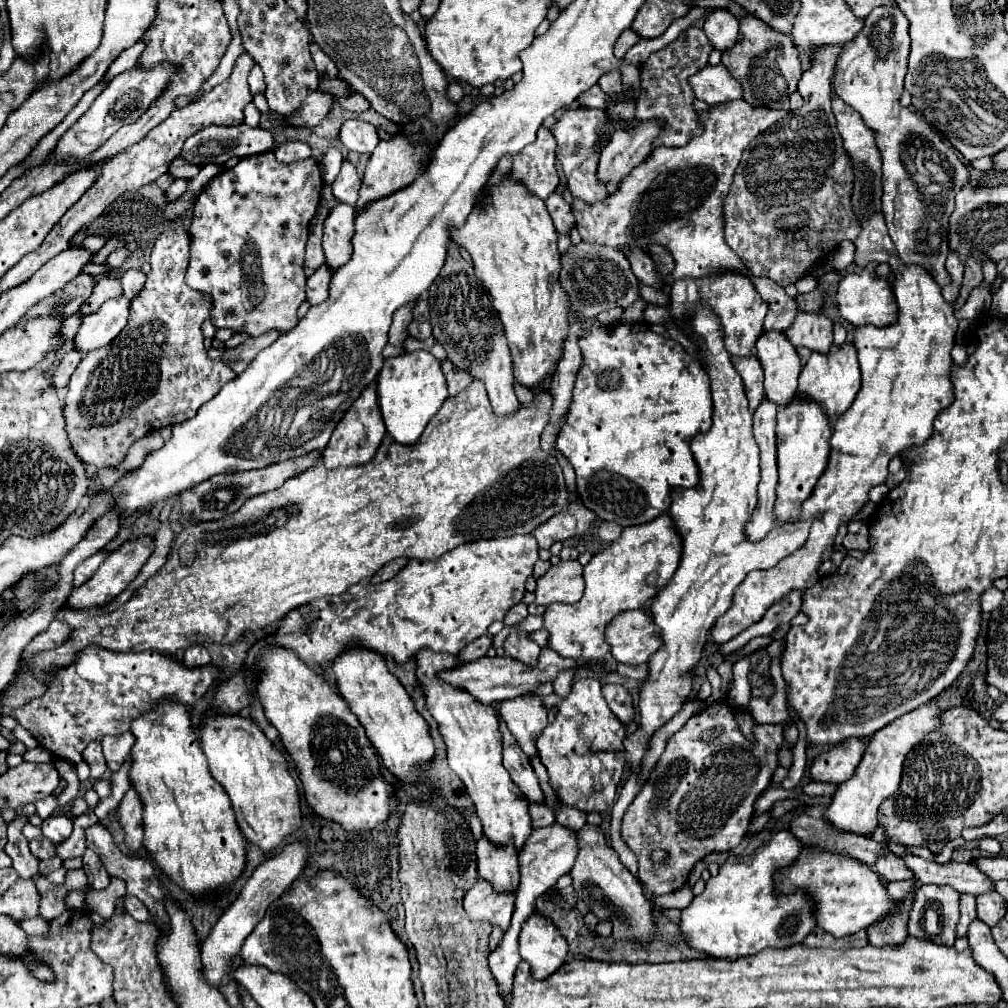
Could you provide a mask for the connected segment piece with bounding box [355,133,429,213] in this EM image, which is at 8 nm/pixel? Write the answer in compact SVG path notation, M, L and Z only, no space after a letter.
M395 135L391 141L381 141L377 145L377 149L373 151L367 167L365 167L365 173L363 173L363 185L359 189L359 199L357 199L357 213L363 211L369 203L377 201L377 199L383 199L387 195L393 195L395 191L411 185L417 177L419 177L419 171L421 171L421 165L425 163L423 159L429 157L429 147L411 147L409 139L405 135Z

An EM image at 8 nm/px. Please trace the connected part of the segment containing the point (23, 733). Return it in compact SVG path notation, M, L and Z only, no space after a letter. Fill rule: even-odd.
M17 725L15 729L13 729L13 735L17 737L17 741L21 741L21 743L25 743L27 745L27 749L35 749L37 747L37 741L35 741L35 737L27 731L27 729L23 729L21 725Z

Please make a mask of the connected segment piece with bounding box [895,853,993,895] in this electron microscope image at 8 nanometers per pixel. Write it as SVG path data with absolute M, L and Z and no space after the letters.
M895 855L905 861L905 867L913 871L913 877L919 883L945 883L957 891L967 891L971 895L981 895L993 889L987 887L987 879L983 879L983 875L979 875L979 871L975 871L975 865L971 863L937 863L915 855Z

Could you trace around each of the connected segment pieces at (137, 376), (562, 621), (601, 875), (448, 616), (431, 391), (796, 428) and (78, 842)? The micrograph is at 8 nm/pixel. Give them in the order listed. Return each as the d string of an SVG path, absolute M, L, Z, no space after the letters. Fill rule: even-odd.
M183 229L165 231L157 237L151 253L151 273L147 275L147 283L141 293L131 301L127 327L109 345L85 353L79 371L71 377L69 403L65 405L65 429L75 455L87 465L97 469L119 465L137 439L161 427L195 417L203 403L215 397L227 381L237 377L221 359L211 359L203 345L205 335L201 325L211 319L213 299L211 295L195 291L185 283L189 243L191 239Z
M663 513L651 523L625 527L617 541L595 553L593 559L585 565L583 599L575 605L553 603L543 615L545 629L549 631L549 647L563 657L603 661L609 653L609 643L605 641L605 627L613 621L613 617L623 611L641 609L649 599L657 595L657 587L647 587L647 575L657 573L659 579L663 579L665 587L677 571L683 541L673 527L675 525L671 515Z
M595 831L593 839L585 833L579 835L579 855L571 871L571 877L577 897L583 899L601 921L611 919L615 939L631 935L631 939L639 939L639 943L643 943L643 939L651 935L651 911L655 907L651 901L643 897L641 883L619 861L617 853L611 847L607 847L607 841L601 831Z
M513 535L505 539L487 539L459 545L437 561L411 559L399 571L399 575L381 585L351 585L341 595L323 597L289 611L281 621L277 635L273 635L269 643L295 649L309 667L333 661L339 649L349 645L371 647L383 655L391 655L397 663L405 663L421 647L459 655L467 643L479 635L485 635L493 621L503 621L507 611L523 599L525 581L533 575L533 565L539 559L537 551L539 545L533 535Z
M427 351L401 353L397 357L385 359L383 369L377 375L377 389L379 389L379 407L385 419L387 433L401 445L417 443L425 425L431 421L431 417L435 417L443 401L449 397L441 363Z
M795 399L795 403L789 403L783 409L779 409L777 415L779 483L777 483L775 517L781 525L797 521L801 517L803 501L813 493L815 483L825 471L829 459L829 439L831 439L831 423L827 423L827 415L823 415L819 407L811 407L811 403L803 403L803 399Z
M94 812L89 819L87 819L87 817L83 817L83 815L76 817L73 823L74 826L72 834L65 841L56 845L56 852L58 852L57 856L61 857L62 860L83 857L86 842L85 828L91 826L87 825L87 821L98 821ZM60 846L62 846L61 851ZM62 849L71 851L63 851Z

